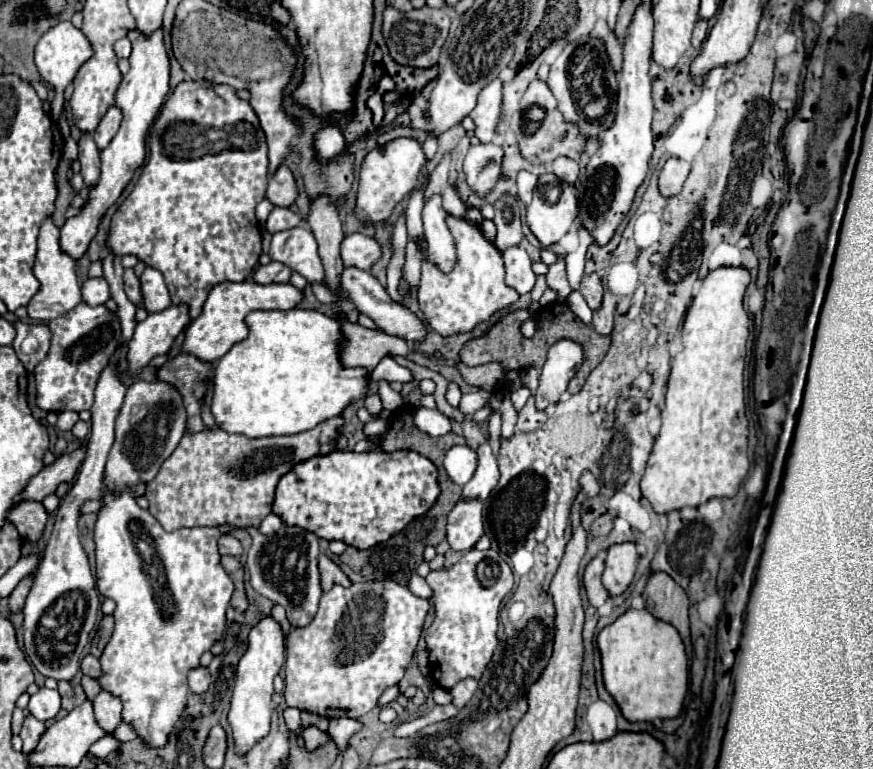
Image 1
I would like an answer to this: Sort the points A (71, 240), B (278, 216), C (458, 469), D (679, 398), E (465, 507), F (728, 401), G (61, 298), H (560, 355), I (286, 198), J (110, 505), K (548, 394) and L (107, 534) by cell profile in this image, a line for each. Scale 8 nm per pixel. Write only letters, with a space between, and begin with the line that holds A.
A
B
C
D F
E
G
H K
I
J L

